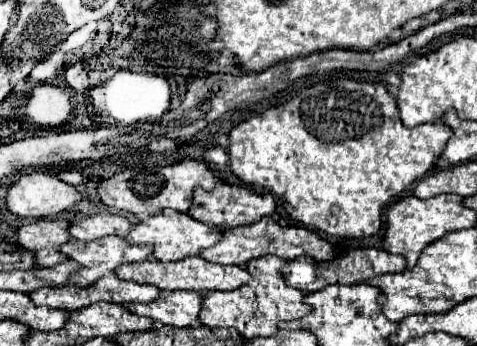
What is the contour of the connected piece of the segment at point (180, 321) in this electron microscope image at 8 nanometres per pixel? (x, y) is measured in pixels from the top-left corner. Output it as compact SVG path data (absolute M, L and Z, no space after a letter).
M173 291L165 293L159 301L127 305L137 315L151 317L171 327L191 327L199 319L203 297L195 291Z

